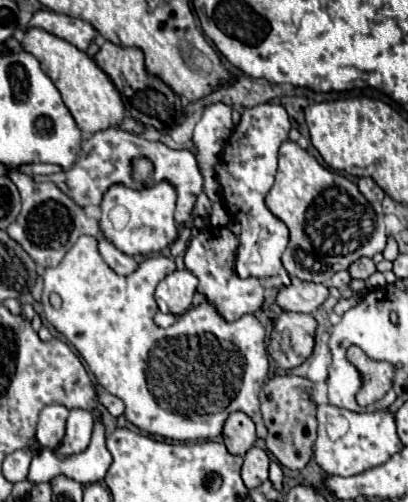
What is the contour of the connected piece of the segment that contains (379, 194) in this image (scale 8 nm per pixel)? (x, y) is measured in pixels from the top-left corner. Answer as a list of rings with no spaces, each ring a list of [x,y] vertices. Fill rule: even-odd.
[[[361,177],[361,179],[357,181],[357,187],[359,187],[359,191],[365,195],[365,199],[367,199],[369,203],[381,201],[381,199],[385,197],[385,193],[379,189],[379,185],[377,185],[373,179],[369,179],[369,177]]]

